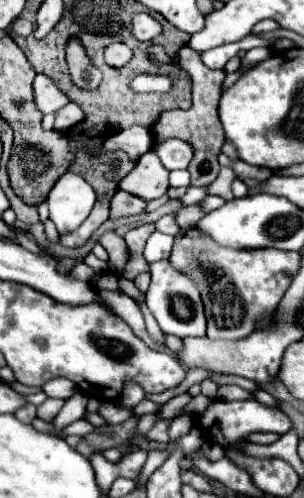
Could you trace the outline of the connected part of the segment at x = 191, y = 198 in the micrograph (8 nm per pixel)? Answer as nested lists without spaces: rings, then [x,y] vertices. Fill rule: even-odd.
[[[189,186],[185,195],[181,198],[181,203],[183,207],[200,202],[206,196],[208,196],[206,187],[192,187]]]

